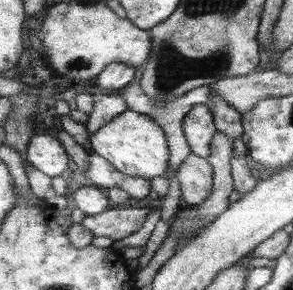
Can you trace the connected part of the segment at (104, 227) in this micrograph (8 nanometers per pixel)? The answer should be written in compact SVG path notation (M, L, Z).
M113 206L98 215L86 215L83 223L98 237L110 237L113 240L126 239L132 233L140 231L150 213L144 207Z

